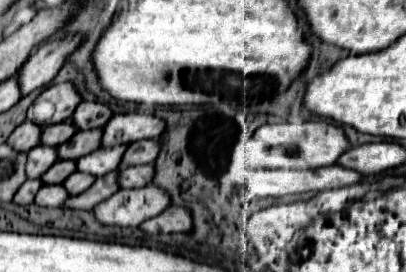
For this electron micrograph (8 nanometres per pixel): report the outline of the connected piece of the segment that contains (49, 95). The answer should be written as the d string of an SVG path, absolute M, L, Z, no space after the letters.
M64 82L64 84L54 84L50 88L46 88L38 98L36 102L42 102L42 100L48 100L56 106L56 112L54 116L48 120L48 124L60 124L60 122L66 122L72 118L76 106L80 104L80 96L78 92L74 90L72 84Z

